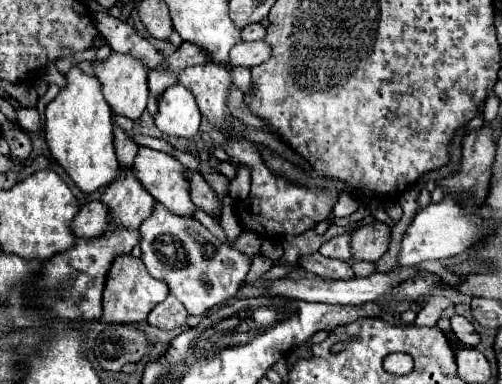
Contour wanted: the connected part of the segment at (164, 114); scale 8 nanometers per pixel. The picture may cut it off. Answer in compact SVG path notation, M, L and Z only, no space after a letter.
M176 83L160 97L154 123L164 135L192 139L200 129L200 119L194 97L184 89L184 85Z

